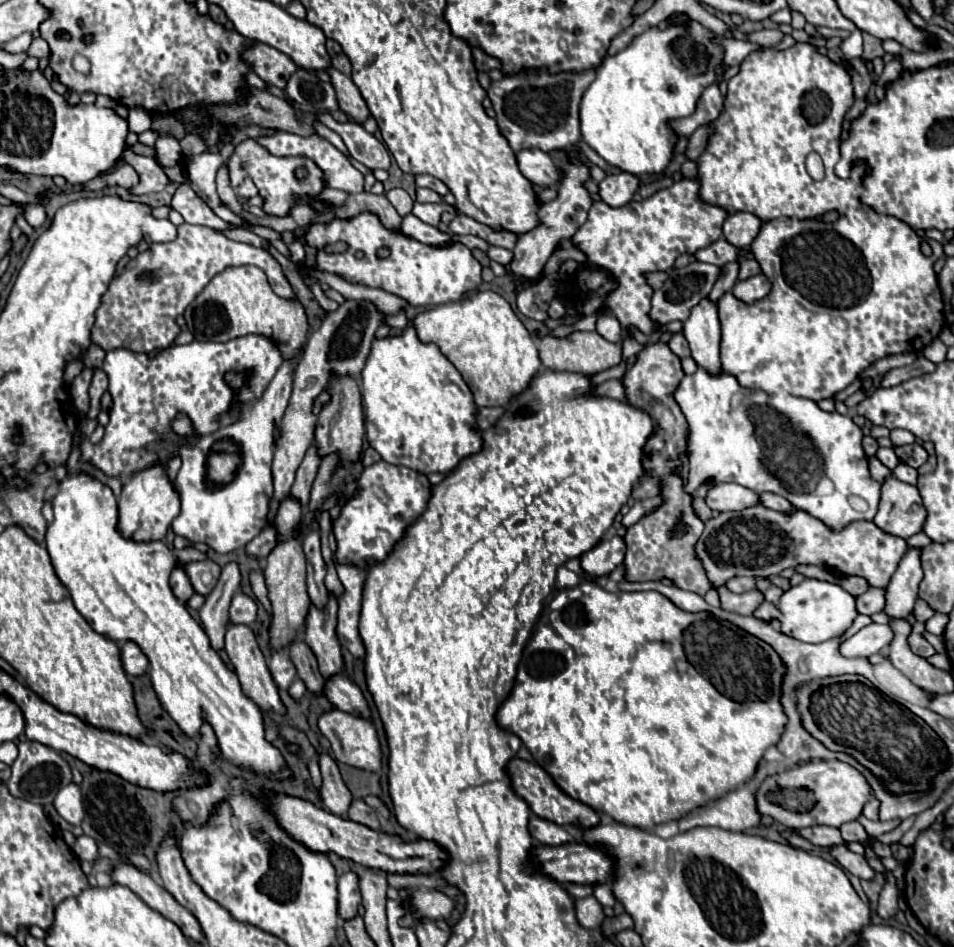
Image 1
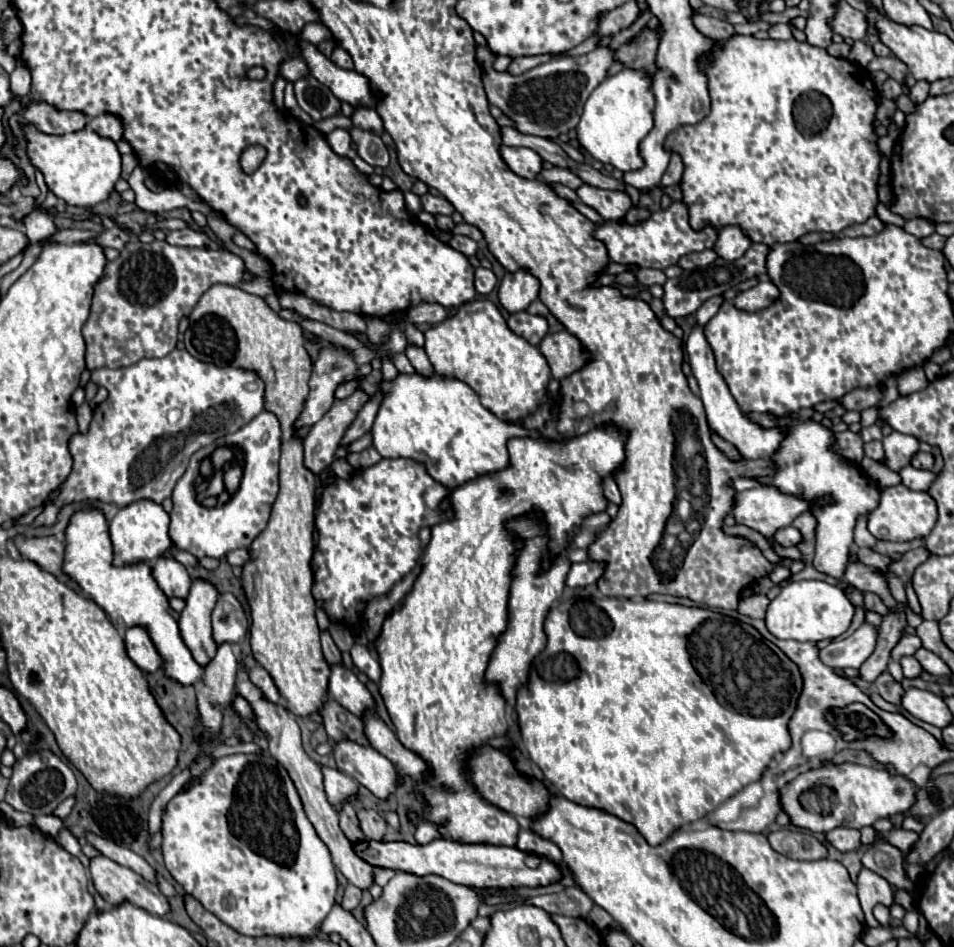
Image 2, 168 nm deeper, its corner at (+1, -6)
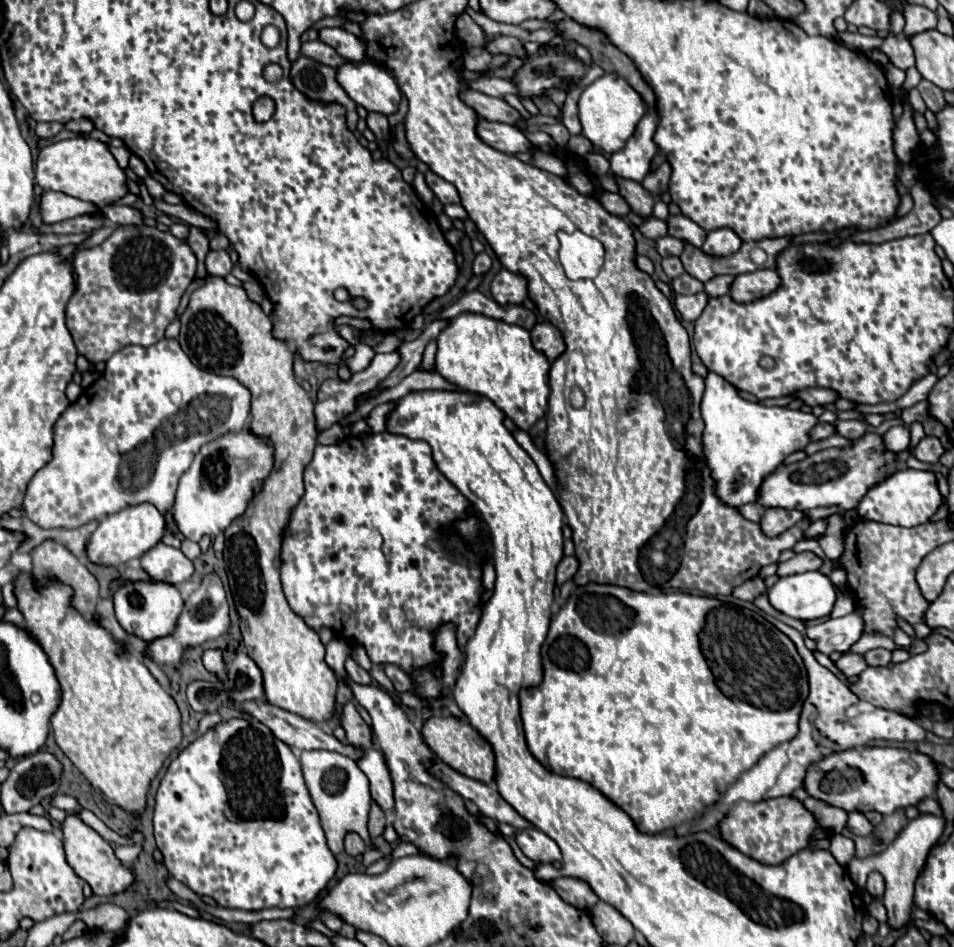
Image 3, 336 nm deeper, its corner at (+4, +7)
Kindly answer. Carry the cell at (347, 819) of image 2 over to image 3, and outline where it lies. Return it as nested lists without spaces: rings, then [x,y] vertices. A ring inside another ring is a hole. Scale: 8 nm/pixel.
[[[346,832],[346,838],[344,838],[344,850],[350,854],[350,856],[358,856],[366,850],[362,838],[356,834],[356,832]]]

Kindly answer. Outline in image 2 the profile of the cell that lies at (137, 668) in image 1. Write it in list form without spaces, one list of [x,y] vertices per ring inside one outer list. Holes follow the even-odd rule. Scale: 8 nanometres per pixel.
[[[139,625],[125,631],[125,647],[133,663],[143,671],[153,673],[163,665],[159,651],[151,645],[151,637],[147,637],[147,629],[139,629]]]

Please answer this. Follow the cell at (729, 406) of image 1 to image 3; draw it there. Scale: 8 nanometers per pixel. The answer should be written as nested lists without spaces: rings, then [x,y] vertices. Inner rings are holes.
[[[802,552],[786,562],[778,564],[778,576],[790,576],[796,572],[808,572],[808,570],[820,570],[822,558],[814,552]]]

